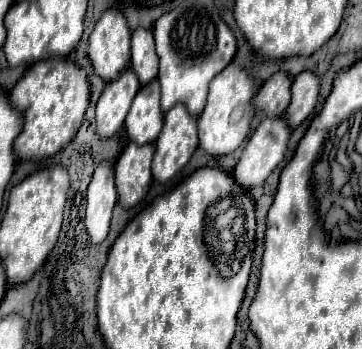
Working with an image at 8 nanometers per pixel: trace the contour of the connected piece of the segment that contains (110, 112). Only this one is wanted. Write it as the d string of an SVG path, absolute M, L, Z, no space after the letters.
M131 69L123 73L119 79L109 81L97 101L97 135L111 137L115 135L131 107L135 93L139 91L139 79Z

